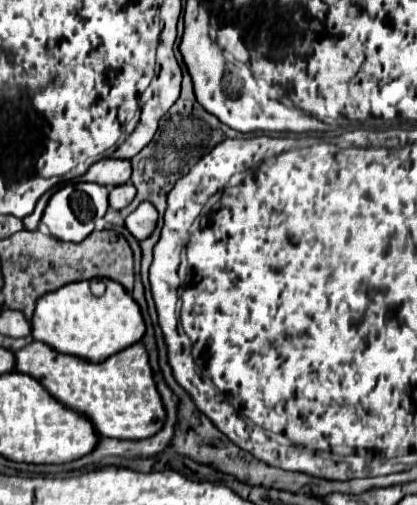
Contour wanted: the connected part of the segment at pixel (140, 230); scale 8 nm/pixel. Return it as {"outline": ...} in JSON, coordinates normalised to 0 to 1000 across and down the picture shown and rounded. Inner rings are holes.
{"outline":[[[343,400],[333,404],[333,412],[324,420],[314,420],[300,436],[300,451],[324,467],[324,475],[348,475],[362,467],[362,459],[372,455],[376,444],[376,416],[367,412],[367,404]]]}

